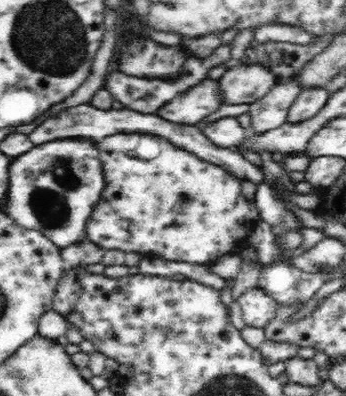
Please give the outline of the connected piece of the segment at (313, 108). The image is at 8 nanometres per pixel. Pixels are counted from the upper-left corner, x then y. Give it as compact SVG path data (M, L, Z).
M326 87L303 88L289 107L287 123L301 123L317 116L329 98Z

